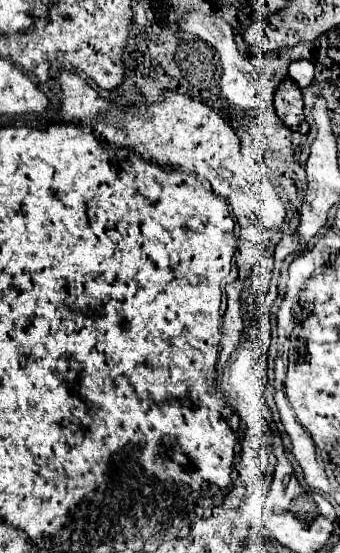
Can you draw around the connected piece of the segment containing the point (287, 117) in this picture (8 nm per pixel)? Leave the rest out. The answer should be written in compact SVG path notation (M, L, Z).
M286 78L276 94L274 94L274 108L276 114L280 116L280 120L294 132L306 134L308 132L308 122L304 120L304 102L302 102L302 94L296 86L296 82L292 82L290 78Z

